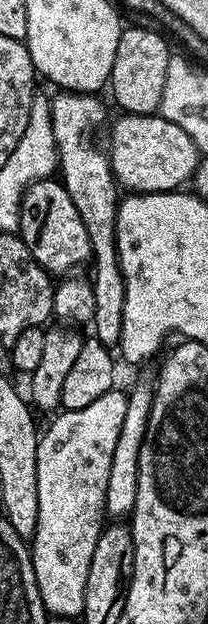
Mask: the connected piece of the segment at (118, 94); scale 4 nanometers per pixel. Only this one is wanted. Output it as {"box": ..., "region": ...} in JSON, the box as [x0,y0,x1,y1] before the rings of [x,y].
{"box":[108,28,171,114],"region":[[[122,28],[119,47],[115,47],[115,63],[108,84],[111,89],[113,85],[113,97],[125,113],[156,114],[161,108],[163,83],[167,79],[171,50],[168,43],[160,37],[162,34],[156,28],[150,28]]]}

